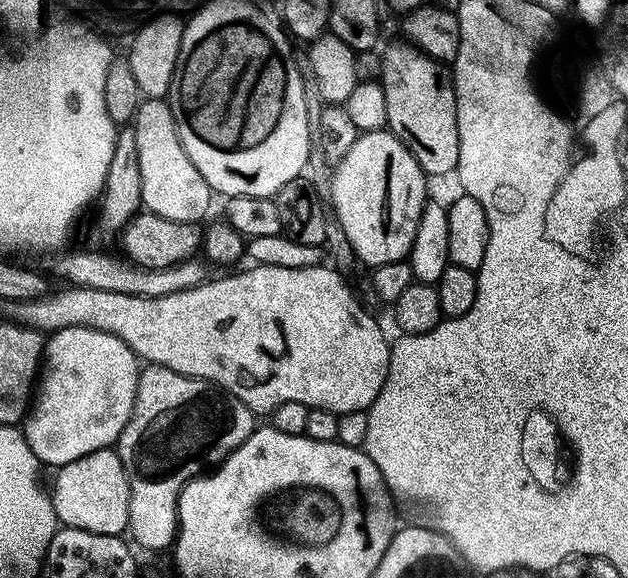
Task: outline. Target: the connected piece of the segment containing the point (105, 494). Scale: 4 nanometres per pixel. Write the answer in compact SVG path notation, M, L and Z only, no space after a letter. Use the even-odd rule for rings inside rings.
M116 449L96 450L87 456L79 456L79 460L71 460L71 464L60 467L56 471L51 485L53 507L57 513L58 523L62 527L79 528L83 532L96 534L124 535L129 529L129 481L123 468L123 460L119 460Z

